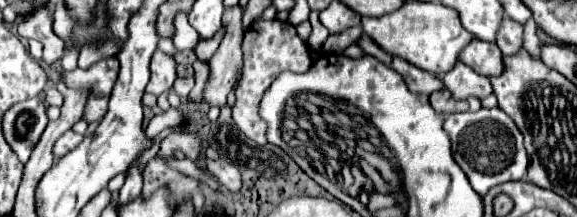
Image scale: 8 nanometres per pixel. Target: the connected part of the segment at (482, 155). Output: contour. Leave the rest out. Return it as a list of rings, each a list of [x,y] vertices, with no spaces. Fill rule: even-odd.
[[[481,108],[475,114],[447,114],[443,128],[451,138],[455,162],[467,174],[473,190],[481,196],[497,184],[525,178],[529,156],[523,148],[523,134],[501,108]]]

